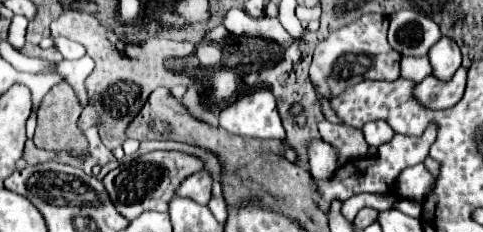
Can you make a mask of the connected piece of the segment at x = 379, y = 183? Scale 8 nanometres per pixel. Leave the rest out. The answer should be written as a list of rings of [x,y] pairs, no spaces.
[[[431,123],[422,136],[420,137],[405,137],[405,135],[393,135],[391,141],[381,145],[381,153],[375,159],[353,159],[347,161],[343,167],[339,167],[331,179],[325,181],[317,181],[313,179],[313,183],[317,185],[317,209],[321,209],[321,213],[329,215],[331,203],[333,201],[345,201],[353,195],[359,193],[383,193],[389,195],[399,173],[409,167],[409,165],[417,165],[422,163],[428,156],[429,149],[436,139],[437,125]]]

